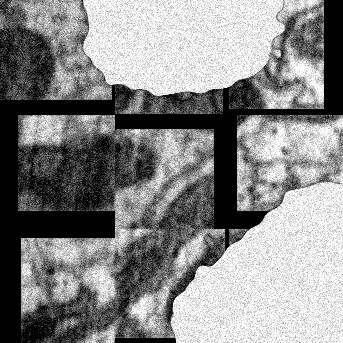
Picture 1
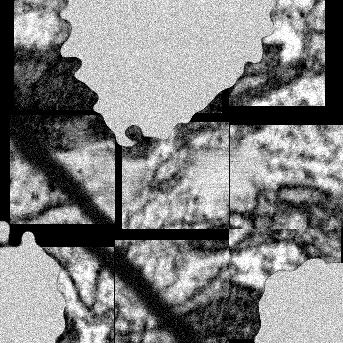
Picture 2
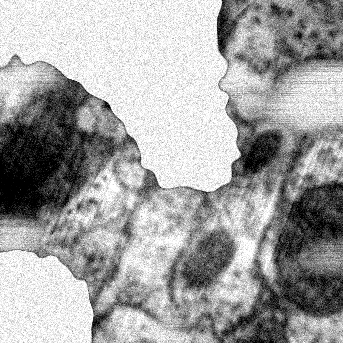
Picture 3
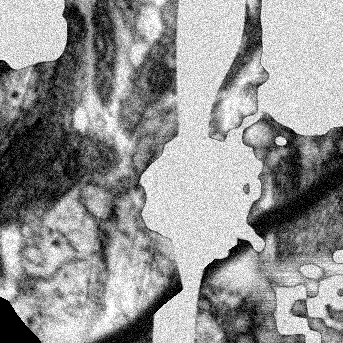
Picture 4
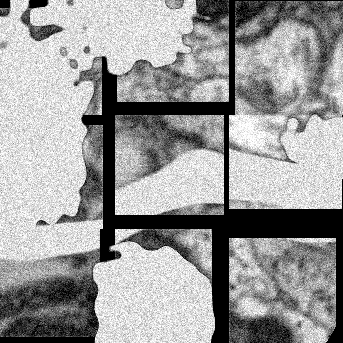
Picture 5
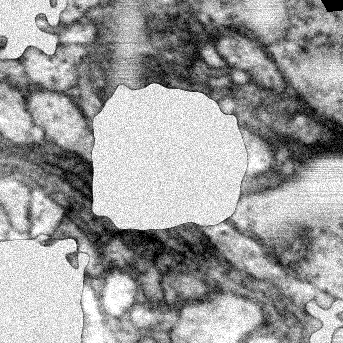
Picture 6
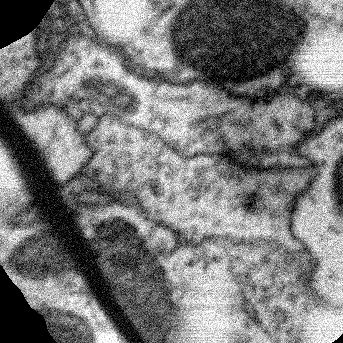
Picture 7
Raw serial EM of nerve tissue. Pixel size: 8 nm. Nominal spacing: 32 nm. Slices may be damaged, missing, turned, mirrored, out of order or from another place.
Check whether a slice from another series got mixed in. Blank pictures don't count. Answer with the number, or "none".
6

